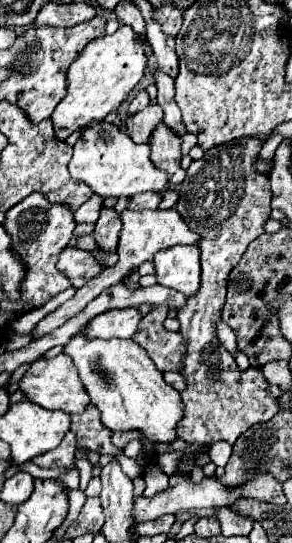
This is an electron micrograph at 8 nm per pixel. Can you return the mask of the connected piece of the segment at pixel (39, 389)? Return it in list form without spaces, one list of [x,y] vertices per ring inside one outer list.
[[[64,353],[52,359],[38,359],[30,365],[30,369],[24,373],[24,377],[18,383],[18,389],[24,393],[24,397],[44,409],[58,409],[64,413],[80,413],[90,403],[88,393],[84,391],[84,385],[78,377],[78,371],[72,363],[72,359]]]

